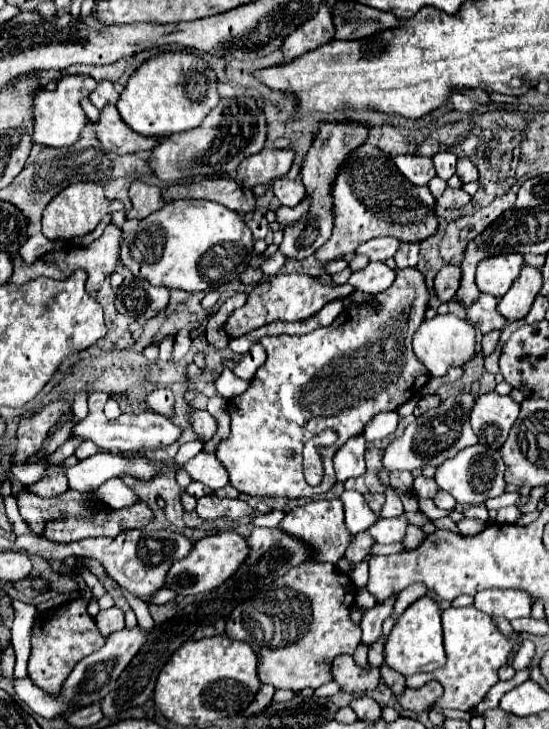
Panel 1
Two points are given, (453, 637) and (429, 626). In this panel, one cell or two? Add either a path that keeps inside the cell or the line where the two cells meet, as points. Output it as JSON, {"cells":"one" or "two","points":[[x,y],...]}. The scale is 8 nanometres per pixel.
{"cells":"two","points":[[406,678],[414,676],[416,673],[432,672],[437,668],[441,669],[441,666],[446,664],[447,657],[443,644],[441,611]]}

